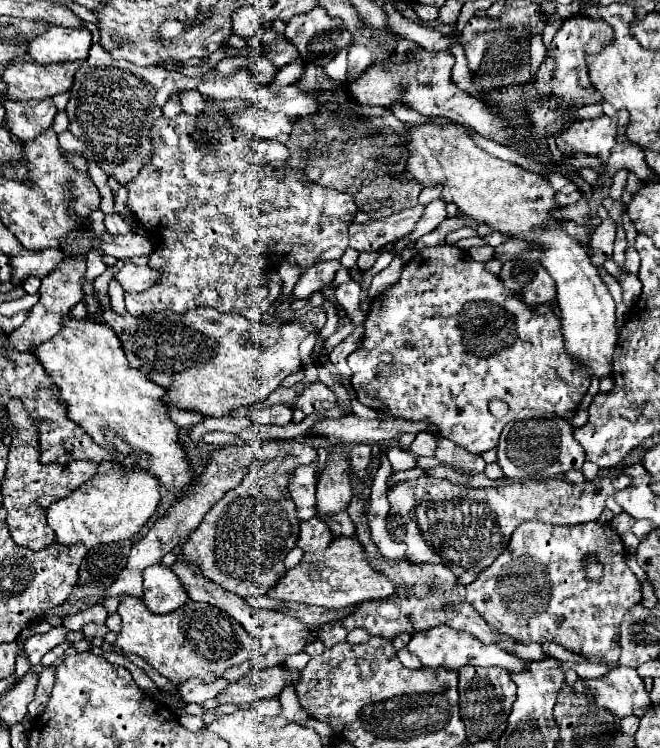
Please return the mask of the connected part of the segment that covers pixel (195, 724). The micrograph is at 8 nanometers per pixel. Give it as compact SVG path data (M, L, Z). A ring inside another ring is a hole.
M185 715L179 718L179 723L192 732L203 728L204 723L201 716Z

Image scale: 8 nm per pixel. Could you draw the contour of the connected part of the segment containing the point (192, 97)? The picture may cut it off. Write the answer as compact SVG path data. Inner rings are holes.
M183 90L179 98L181 98L181 108L185 114L199 114L205 108L213 108L209 102L205 102L203 94L199 94L197 90Z

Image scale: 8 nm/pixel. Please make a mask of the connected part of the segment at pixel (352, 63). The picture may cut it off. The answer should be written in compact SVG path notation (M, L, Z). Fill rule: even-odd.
M353 44L349 48L349 78L357 78L359 74L363 74L363 70L373 62L373 54L367 52L365 46L361 44Z

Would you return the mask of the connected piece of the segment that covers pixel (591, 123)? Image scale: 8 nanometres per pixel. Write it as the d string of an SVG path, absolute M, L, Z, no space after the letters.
M601 116L595 120L573 122L559 134L557 146L563 154L585 152L605 162L609 158L611 148L617 144L615 136L617 136L617 118Z

